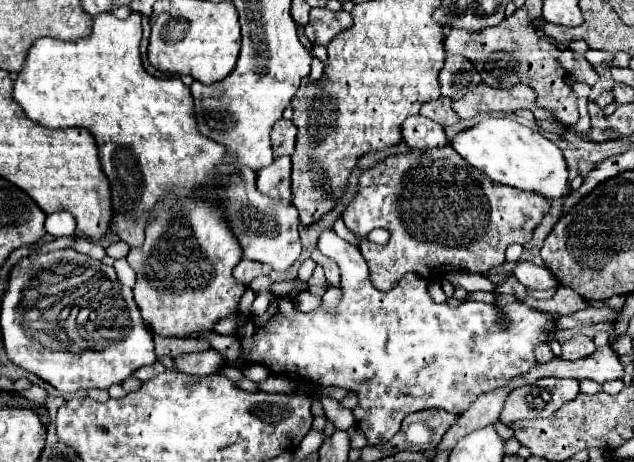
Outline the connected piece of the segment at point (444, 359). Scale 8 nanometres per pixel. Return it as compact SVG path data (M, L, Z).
M332 228L324 230L318 238L318 248L322 254L326 254L328 258L332 258L338 266L340 266L340 272L342 272L342 300L340 304L328 312L324 308L318 308L318 310L312 310L312 312L298 312L294 302L290 298L276 298L272 300L270 308L266 310L266 314L262 316L248 316L248 320L238 328L236 332L236 338L242 346L240 350L240 356L234 364L234 368L242 368L244 364L264 364L268 366L268 370L274 374L274 376L286 376L288 380L308 380L316 386L340 386L340 388L346 388L346 390L352 390L358 394L360 398L360 404L358 408L354 408L354 416L356 416L356 426L366 434L368 438L368 444L380 444L380 442L386 442L388 438L392 438L398 430L400 430L400 424L404 420L406 414L412 414L412 412L418 412L418 410L426 410L426 408L442 408L446 412L452 412L452 414L462 414L464 410L468 410L470 402L476 400L476 396L484 394L484 392L490 392L498 386L504 386L510 378L516 378L516 376L522 376L524 372L530 370L530 366L536 362L534 360L534 346L538 342L550 342L552 340L552 332L554 332L554 320L550 320L544 312L540 310L534 310L522 302L510 302L510 304L504 304L504 306L494 306L494 304L484 304L484 302L462 302L460 306L452 308L448 304L436 304L430 294L428 294L428 284L424 278L416 276L416 274L404 274L402 280L398 282L398 286L394 286L390 292L380 292L372 286L370 278L368 278L368 264L364 260L364 256L360 254L360 250L352 244L348 244L346 240L342 240Z

